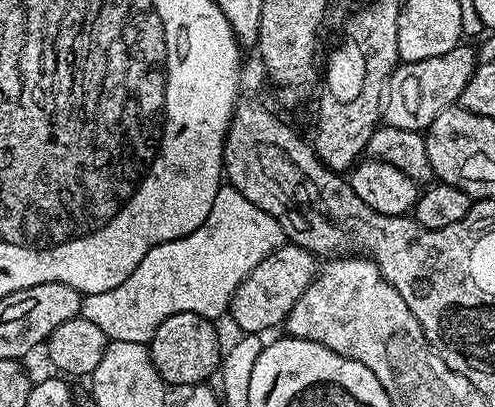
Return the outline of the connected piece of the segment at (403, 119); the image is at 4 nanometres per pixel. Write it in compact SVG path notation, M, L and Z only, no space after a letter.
M460 42L448 54L436 54L436 58L424 58L424 62L399 63L390 75L388 99L381 105L381 119L400 130L425 133L436 114L455 107L474 73L475 49L466 44L469 43Z

